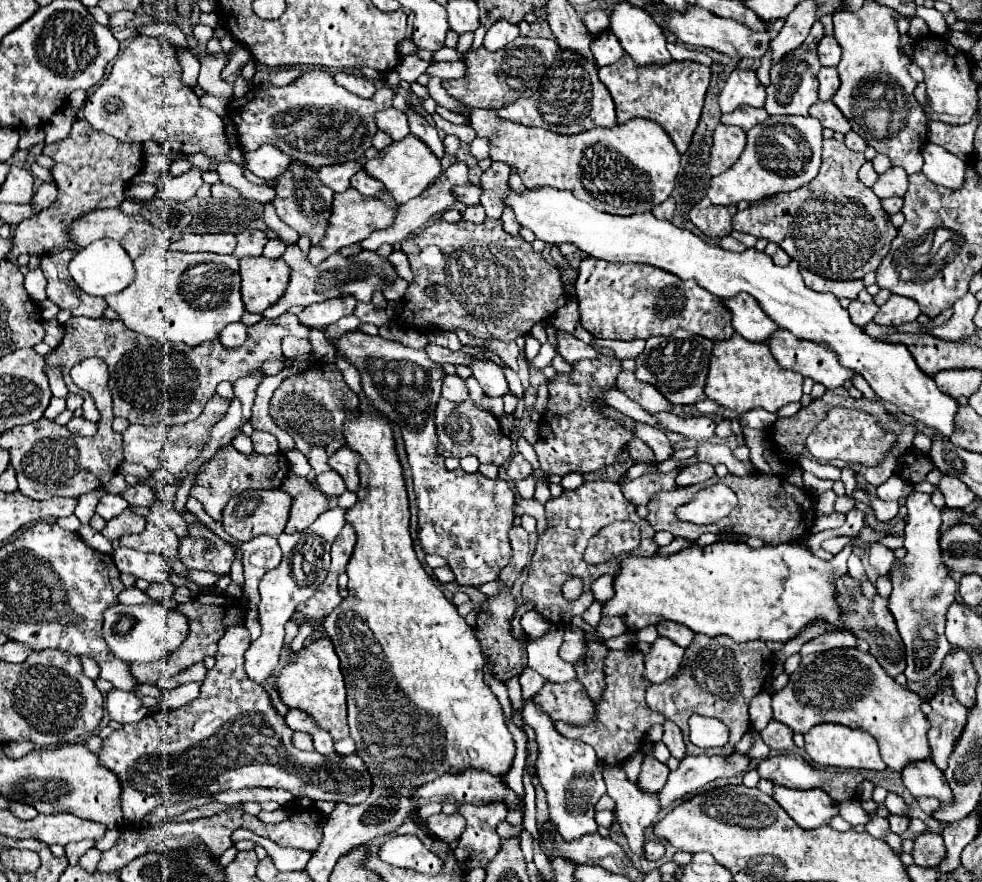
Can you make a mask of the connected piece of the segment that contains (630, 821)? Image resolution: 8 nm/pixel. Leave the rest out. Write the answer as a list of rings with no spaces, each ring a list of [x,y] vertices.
[[[605,767],[603,779],[607,785],[607,793],[617,803],[617,817],[623,827],[625,837],[629,839],[629,847],[633,853],[643,853],[643,833],[651,827],[661,815],[659,791],[647,793],[637,783],[631,783],[621,767]]]

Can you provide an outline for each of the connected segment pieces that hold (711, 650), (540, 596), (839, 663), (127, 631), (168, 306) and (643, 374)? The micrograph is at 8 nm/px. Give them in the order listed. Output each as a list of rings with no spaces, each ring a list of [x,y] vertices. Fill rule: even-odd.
[[[695,635],[693,643],[685,649],[681,671],[675,679],[667,679],[661,685],[647,689],[647,705],[651,711],[673,721],[687,735],[687,721],[691,715],[707,715],[721,719],[729,731],[729,743],[719,747],[721,753],[733,751],[733,745],[749,731],[749,701],[763,689],[765,679],[773,667],[773,655],[763,641],[735,643],[727,635],[705,637]]]
[[[587,481],[585,485],[581,485],[579,489],[573,491],[563,491],[561,497],[557,499],[549,499],[545,503],[545,513],[547,513],[547,529],[539,535],[537,539],[537,547],[535,553],[531,557],[531,565],[529,565],[529,575],[527,581],[523,585],[523,601],[531,601],[533,607],[543,615],[543,619],[555,623],[555,625],[565,625],[567,619],[571,623],[571,619],[575,615],[583,615],[587,611],[587,607],[593,603],[593,591],[591,585],[595,579],[599,579],[605,573],[619,573],[621,571],[621,561],[627,557],[617,557],[611,559],[607,563],[599,563],[599,565],[589,565],[583,561],[583,553],[587,547],[587,541],[601,531],[605,525],[613,523],[613,521],[631,521],[637,523],[641,529],[641,545],[635,549],[635,555],[639,557],[653,557],[657,551],[657,543],[653,541],[653,527],[645,521],[639,519],[639,515],[635,513],[635,505],[629,503],[623,493],[621,487],[617,483],[611,481]],[[569,577],[581,577],[585,579],[585,591],[577,601],[565,601],[561,595],[561,585],[569,579]]]
[[[841,647],[801,659],[787,687],[773,695],[773,719],[801,735],[819,723],[841,723],[861,729],[879,741],[885,765],[891,771],[903,771],[909,763],[933,759],[927,739],[929,719],[923,715],[921,703],[915,693],[895,683],[871,653],[857,647]]]
[[[157,603],[147,605],[115,605],[103,615],[103,637],[113,653],[113,657],[125,663],[155,663],[167,659],[175,649],[181,647],[189,633],[185,615],[173,609],[165,609]]]
[[[149,247],[143,251],[141,257],[135,259],[137,275],[133,283],[123,289],[121,293],[105,297],[107,305],[119,313],[119,319],[133,331],[155,337],[159,341],[173,341],[173,343],[187,343],[199,345],[205,341],[213,341],[219,337],[221,329],[229,323],[241,321],[245,307],[241,301],[241,275],[239,275],[239,261],[231,255],[221,253],[175,253],[169,249]]]
[[[675,331],[669,337],[653,337],[647,341],[645,351],[635,357],[635,377],[657,387],[673,405],[693,405],[705,399],[703,387],[707,379],[711,349],[713,341],[689,331]]]

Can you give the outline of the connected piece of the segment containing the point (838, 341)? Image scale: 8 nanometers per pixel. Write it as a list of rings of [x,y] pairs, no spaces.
[[[551,187],[525,191],[521,195],[511,191],[505,205],[515,211],[519,225],[531,229],[535,237],[545,243],[573,243],[587,255],[613,263],[647,263],[681,279],[695,279],[697,285],[721,299],[729,299],[745,291],[757,299],[761,309],[781,329],[787,329],[797,337],[823,343],[835,351],[839,363],[863,375],[881,401],[895,405],[901,409],[901,413],[913,417],[917,423],[923,423],[929,429],[935,429],[939,435],[951,437],[959,429],[955,423],[959,403],[937,389],[933,377],[925,375],[917,367],[909,349],[903,343],[885,343],[867,335],[863,327],[857,327],[851,321],[849,311],[841,307],[835,295],[817,293],[803,283],[801,267],[795,261],[781,267],[755,247],[749,247],[743,253],[728,251],[703,241],[689,229],[679,229],[671,221],[657,219],[653,213],[629,217],[603,213],[571,195],[571,191]]]

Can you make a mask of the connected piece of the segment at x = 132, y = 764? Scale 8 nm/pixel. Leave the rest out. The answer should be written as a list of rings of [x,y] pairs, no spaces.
[[[229,627],[219,641],[219,651],[215,655],[217,663],[207,673],[201,693],[195,701],[187,703],[181,709],[157,711],[143,717],[137,723],[125,725],[119,731],[113,731],[99,753],[99,759],[105,767],[115,771],[123,783],[121,807],[125,823],[139,825],[143,817],[159,809],[165,801],[185,795],[213,795],[227,789],[245,789],[245,787],[269,787],[269,789],[287,789],[295,797],[309,797],[313,801],[345,801],[345,803],[363,803],[371,791],[371,779],[365,771],[365,765],[359,755],[339,757],[333,763],[333,755],[325,759],[323,755],[299,751],[291,743],[291,729],[285,725],[283,717],[275,711],[267,691],[257,687],[243,669],[243,653],[251,645],[247,627]]]

